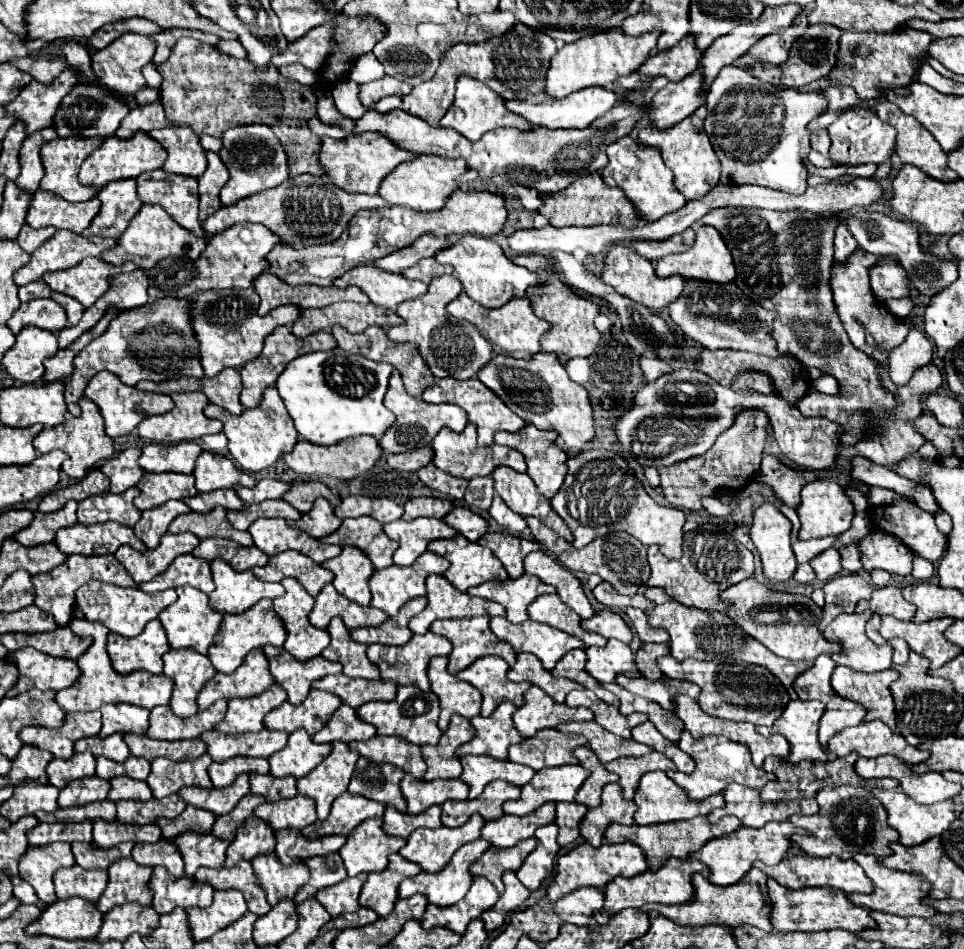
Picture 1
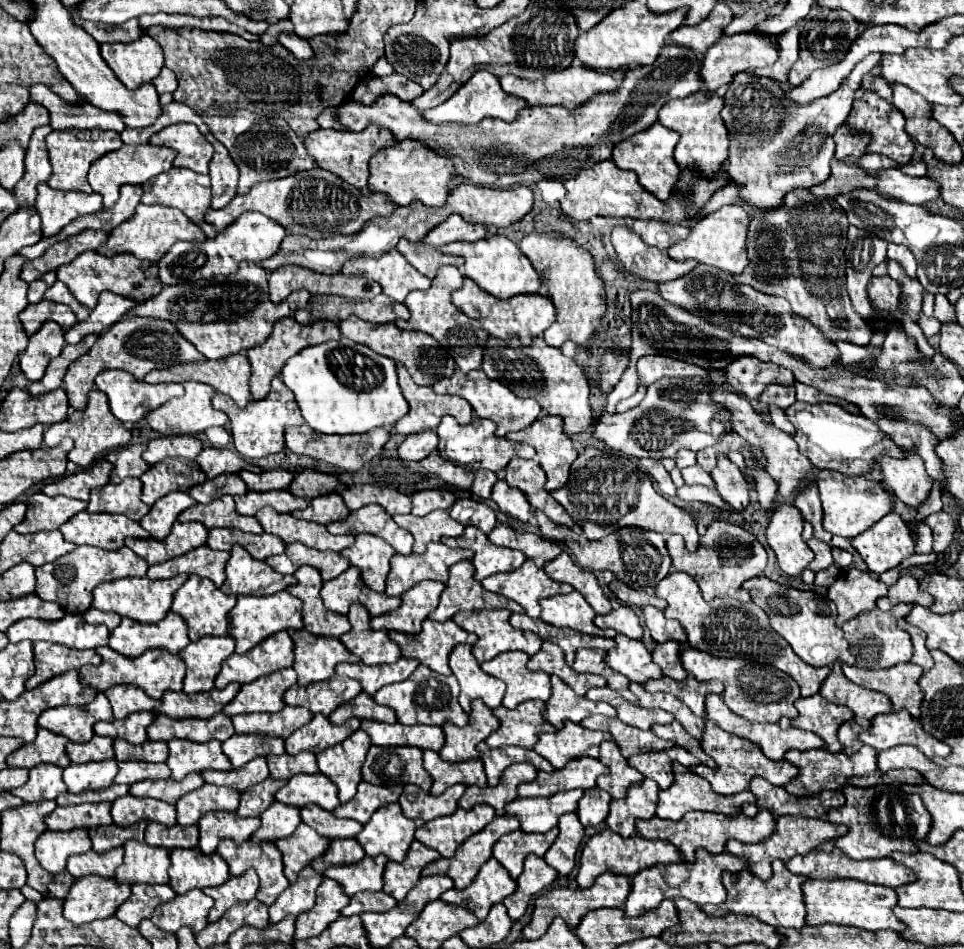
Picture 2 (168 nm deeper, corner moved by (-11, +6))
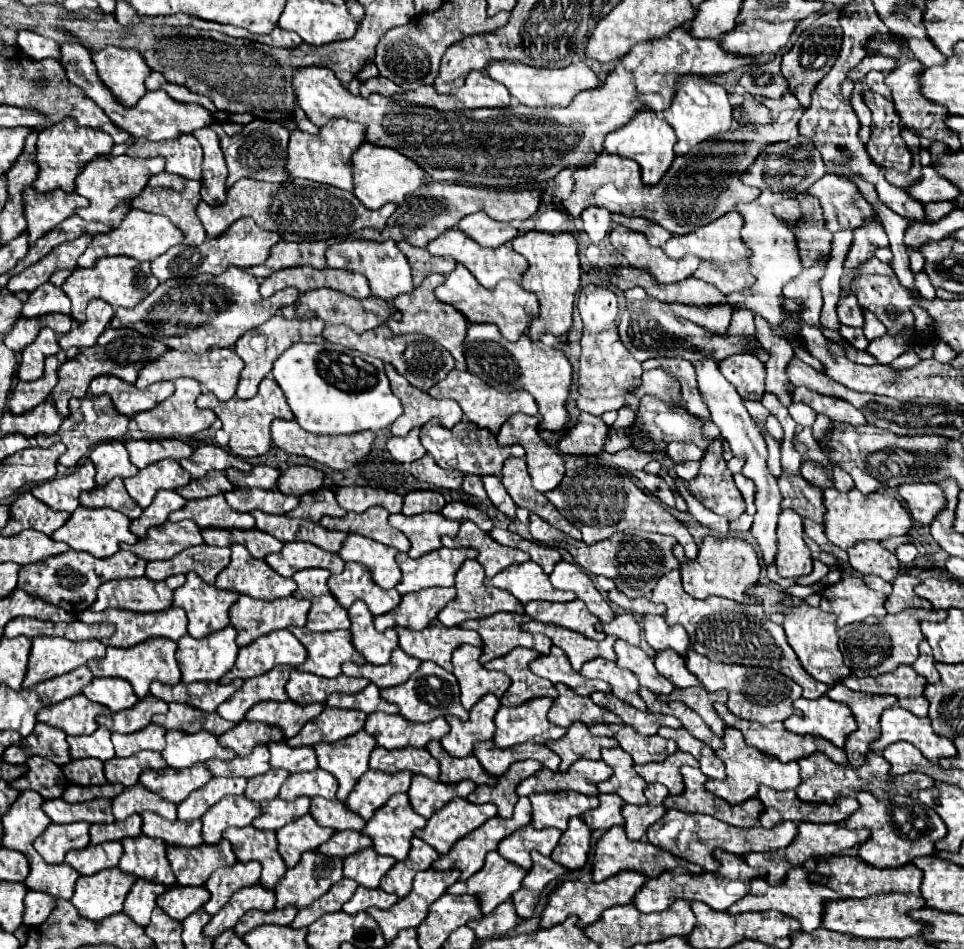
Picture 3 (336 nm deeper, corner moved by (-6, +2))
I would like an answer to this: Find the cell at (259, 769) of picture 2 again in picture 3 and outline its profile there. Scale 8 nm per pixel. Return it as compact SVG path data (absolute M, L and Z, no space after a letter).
M258 746L250 758L234 758L230 762L206 762L206 768L212 772L214 778L218 776L242 776L242 778L254 778L270 770L270 752L266 746Z

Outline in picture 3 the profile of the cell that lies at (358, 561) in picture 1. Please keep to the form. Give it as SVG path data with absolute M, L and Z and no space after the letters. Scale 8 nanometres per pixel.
M348 534L346 542L342 544L338 556L344 562L358 562L364 564L370 574L372 580L382 586L382 588L394 588L400 582L400 568L394 560L394 556L398 554L396 548L384 546L372 538L360 536L360 534Z

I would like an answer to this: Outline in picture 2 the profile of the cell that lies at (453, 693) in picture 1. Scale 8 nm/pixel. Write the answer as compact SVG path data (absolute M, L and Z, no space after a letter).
M471 644L455 646L449 656L449 666L459 680L461 686L459 704L463 706L465 712L471 710L471 702L475 698L481 698L489 708L501 706L505 696L505 682L481 670L479 662L475 662L475 656L471 654Z

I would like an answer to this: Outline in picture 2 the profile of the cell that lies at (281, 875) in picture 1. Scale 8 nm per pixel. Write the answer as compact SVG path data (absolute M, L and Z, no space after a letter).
M299 824L291 836L275 842L283 854L287 880L295 882L297 874L305 866L309 866L317 856L321 856L327 850L329 842L331 842L329 838L315 834L315 830L311 830L311 826L307 826L307 824Z

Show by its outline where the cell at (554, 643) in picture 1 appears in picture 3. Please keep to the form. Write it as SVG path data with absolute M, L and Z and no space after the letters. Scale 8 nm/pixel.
M526 622L522 624L522 630L524 632L530 632L530 634L546 634L554 646L562 648L572 664L574 670L580 670L584 662L592 660L592 658L606 658L606 660L616 660L616 654L614 654L614 642L616 638L614 636L606 636L602 642L596 642L596 640L590 640L582 634L574 634L572 630L566 630L566 628L560 628L560 626L550 626L550 624L542 624L542 622Z

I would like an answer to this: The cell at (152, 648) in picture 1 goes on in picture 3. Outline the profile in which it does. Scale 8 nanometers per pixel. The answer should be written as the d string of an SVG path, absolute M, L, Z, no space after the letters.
M170 608L162 614L130 614L124 610L94 612L92 622L114 624L116 632L104 644L114 648L132 648L150 638L170 638L178 642L186 634L186 614L182 608Z

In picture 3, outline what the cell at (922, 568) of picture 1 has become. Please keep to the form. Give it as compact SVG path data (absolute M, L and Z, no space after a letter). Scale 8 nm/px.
M902 544L896 548L896 556L902 564L910 564L916 558L916 546L914 544Z

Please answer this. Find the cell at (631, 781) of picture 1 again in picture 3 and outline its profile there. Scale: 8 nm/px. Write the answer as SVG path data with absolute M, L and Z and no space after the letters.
M674 752L670 754L664 762L650 762L650 764L642 764L642 766L634 766L634 770L646 780L646 782L660 782L668 788L668 792L672 796L680 794L684 790L682 786L682 776L680 776L680 766L688 764L688 766L698 766L698 762L686 754L686 752Z

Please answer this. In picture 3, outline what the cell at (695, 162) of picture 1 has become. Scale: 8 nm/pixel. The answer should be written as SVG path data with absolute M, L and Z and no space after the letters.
M682 78L682 86L678 88L678 98L674 98L672 106L662 112L662 118L674 128L674 132L678 136L678 142L674 146L676 156L684 156L696 144L716 138L730 130L732 106L730 106L728 94L722 86L702 80L702 78Z

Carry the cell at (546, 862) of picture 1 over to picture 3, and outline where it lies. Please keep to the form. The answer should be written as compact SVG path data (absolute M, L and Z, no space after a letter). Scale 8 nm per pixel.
M570 818L566 832L562 832L558 846L550 858L568 870L578 870L586 864L590 850L590 828L582 818Z

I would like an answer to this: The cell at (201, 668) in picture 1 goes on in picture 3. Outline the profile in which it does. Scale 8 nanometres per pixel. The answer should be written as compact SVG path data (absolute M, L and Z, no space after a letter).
M228 626L206 638L190 638L188 634L178 640L176 660L182 672L182 682L218 682L232 666L238 654L236 630Z

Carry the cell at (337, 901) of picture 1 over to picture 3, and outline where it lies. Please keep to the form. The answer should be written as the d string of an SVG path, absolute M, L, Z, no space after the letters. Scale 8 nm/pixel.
M362 850L362 854L354 854L354 858L344 860L344 876L356 880L364 888L378 888L380 878L394 864L394 858L374 854L374 850Z

